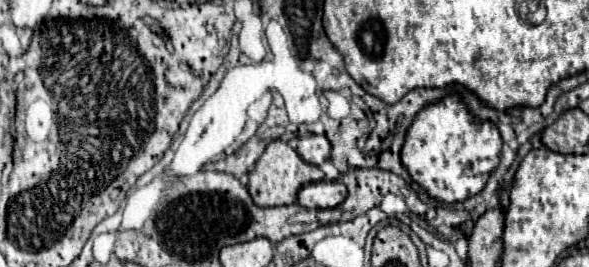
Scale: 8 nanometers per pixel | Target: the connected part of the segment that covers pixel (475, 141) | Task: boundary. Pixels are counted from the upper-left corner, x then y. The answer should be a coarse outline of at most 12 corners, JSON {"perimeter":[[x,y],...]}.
{"perimeter":[[457,96],[413,120],[401,162],[461,202],[499,164],[501,136]]}

